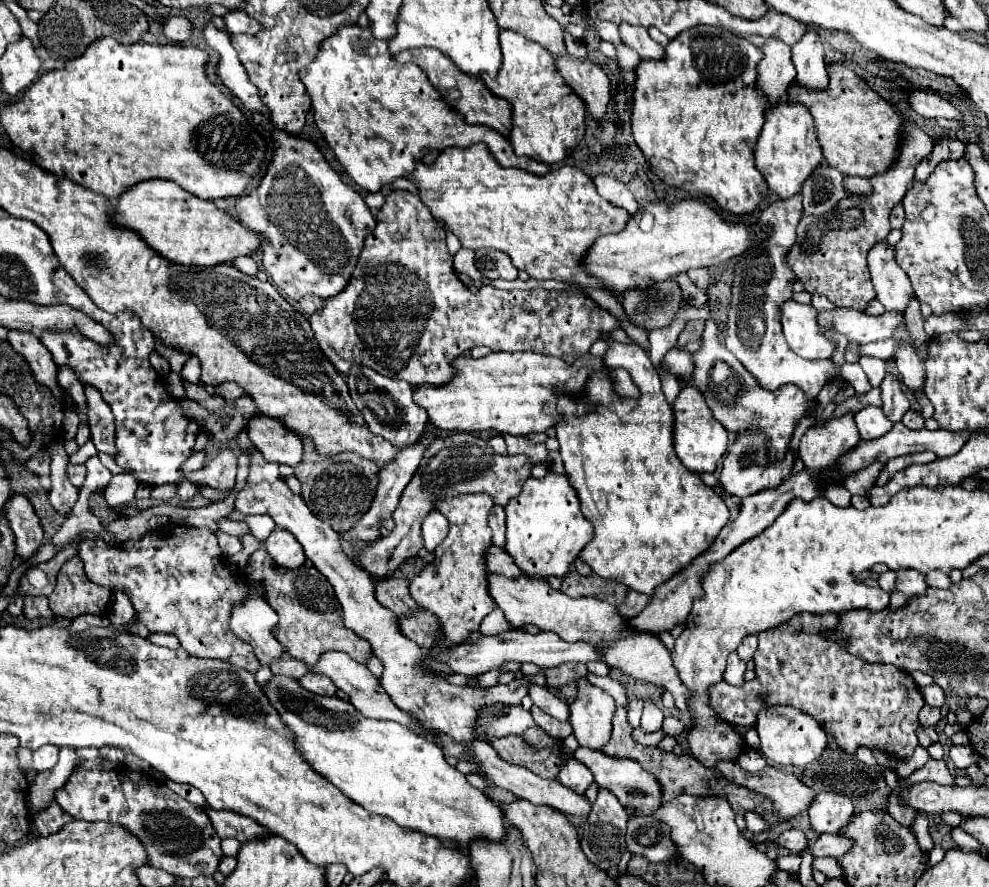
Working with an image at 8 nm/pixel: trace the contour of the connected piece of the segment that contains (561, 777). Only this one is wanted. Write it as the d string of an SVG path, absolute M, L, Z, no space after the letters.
M570 759L570 761L564 761L564 765L560 767L560 773L558 773L558 781L566 787L570 787L572 791L584 795L584 791L590 787L590 783L594 781L592 773L588 767L584 767L580 761L576 759Z

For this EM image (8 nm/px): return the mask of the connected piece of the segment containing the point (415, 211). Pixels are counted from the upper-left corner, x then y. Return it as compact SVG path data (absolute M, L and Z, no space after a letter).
M394 189L386 195L386 203L376 213L376 227L364 239L362 253L348 285L336 297L324 299L324 307L310 315L310 325L324 357L340 375L348 375L350 367L362 365L390 379L404 379L410 385L420 387L422 383L446 385L456 377L452 361L480 345L486 345L492 351L510 353L532 349L540 355L560 357L564 363L572 365L578 357L586 355L598 339L604 339L614 329L622 327L622 321L576 289L502 291L484 285L478 293L472 293L458 279L452 267L452 255L446 247L446 233L432 221L428 207L424 207L410 191Z

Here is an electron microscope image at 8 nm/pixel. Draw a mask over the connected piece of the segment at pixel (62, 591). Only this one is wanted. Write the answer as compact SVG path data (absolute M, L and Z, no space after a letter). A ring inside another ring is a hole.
M72 557L62 565L56 587L48 599L56 617L72 619L82 613L108 617L112 595L112 589L100 587L86 577L80 557Z

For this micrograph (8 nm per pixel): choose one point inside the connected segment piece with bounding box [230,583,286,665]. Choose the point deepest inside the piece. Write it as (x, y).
(253, 622)

